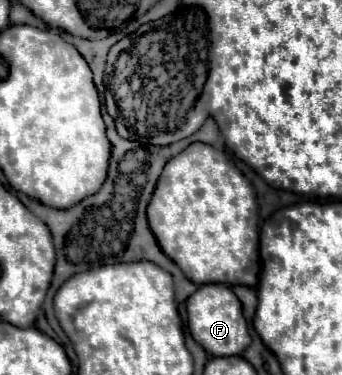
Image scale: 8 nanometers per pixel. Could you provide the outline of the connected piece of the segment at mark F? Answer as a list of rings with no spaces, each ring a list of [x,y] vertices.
[[[203,284],[187,298],[187,324],[193,340],[211,356],[237,356],[251,344],[241,302],[223,284]]]

